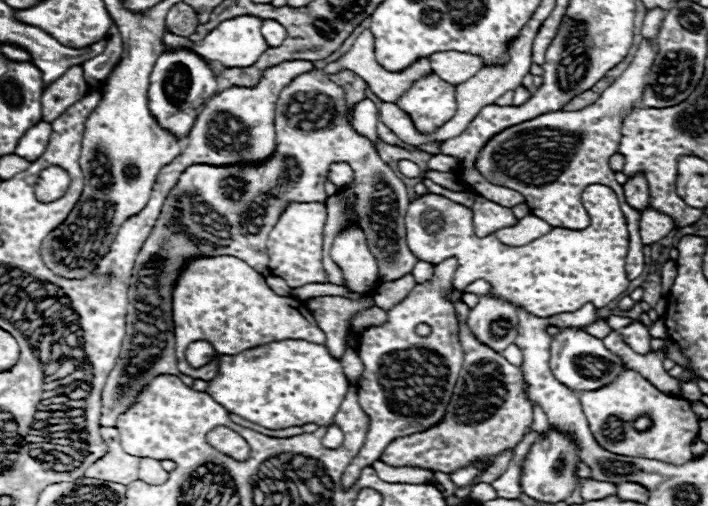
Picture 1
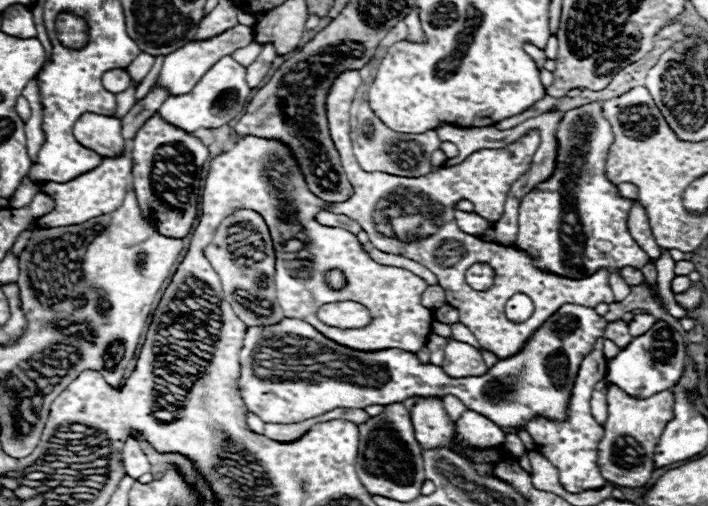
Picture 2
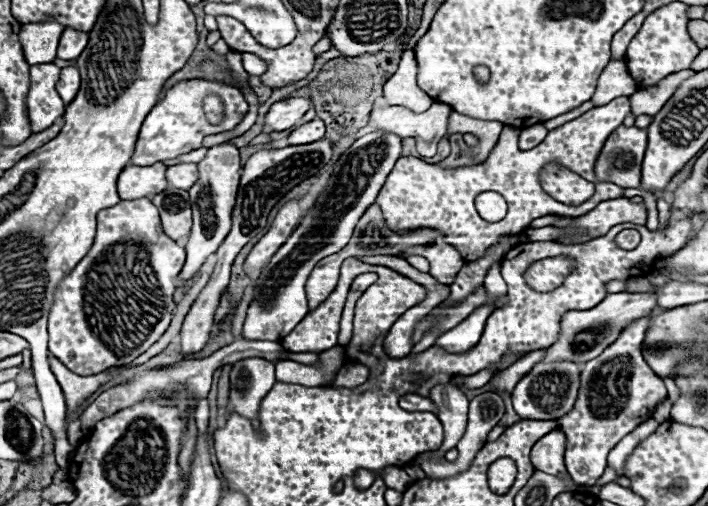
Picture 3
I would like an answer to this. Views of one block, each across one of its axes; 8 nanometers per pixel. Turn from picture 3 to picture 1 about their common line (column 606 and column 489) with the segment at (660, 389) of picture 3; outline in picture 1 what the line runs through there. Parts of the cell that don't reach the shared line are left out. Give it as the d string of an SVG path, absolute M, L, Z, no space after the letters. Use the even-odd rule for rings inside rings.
M458 300L454 308L460 322L464 364L448 404L450 412L446 412L436 426L424 432L392 440L380 456L380 460L388 466L420 466L450 474L456 468L468 466L476 458L496 456L508 446L514 448L522 434L532 426L532 402L526 396L520 368L512 366L500 352L484 346L468 330L466 322L470 308L462 300Z

